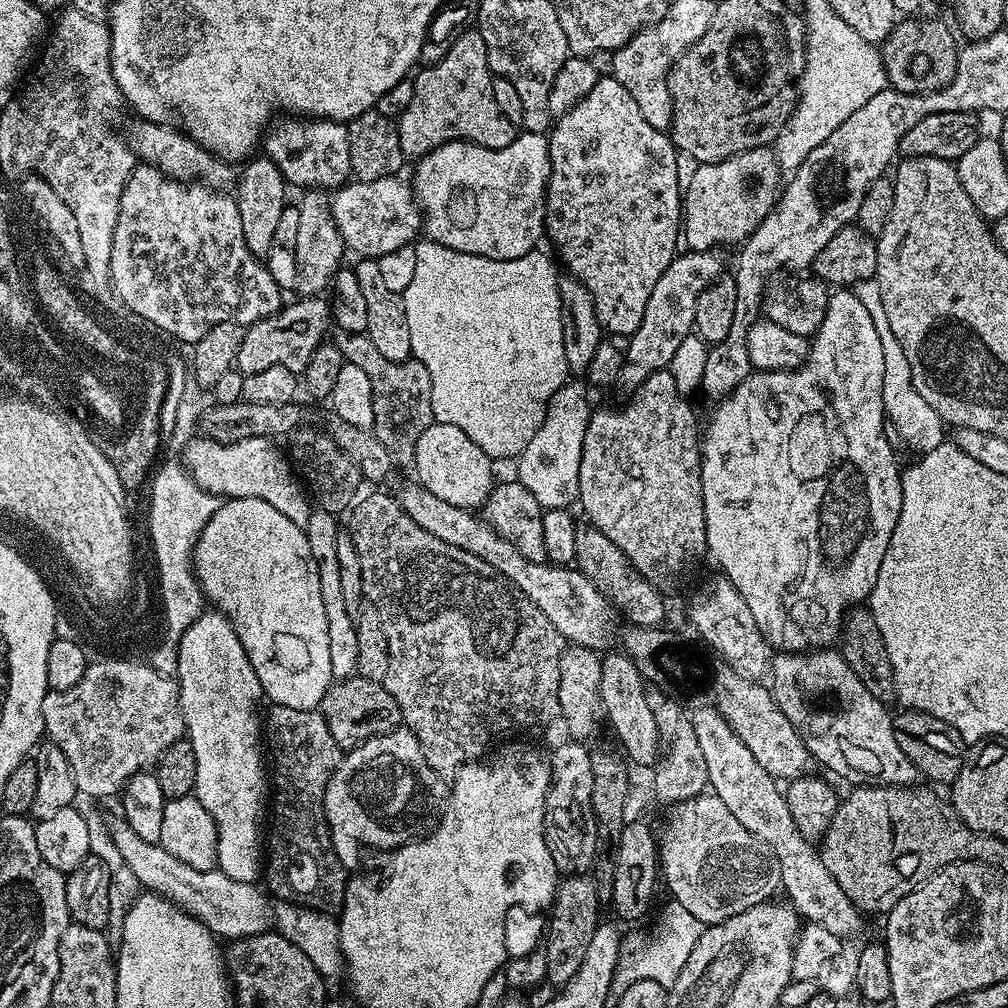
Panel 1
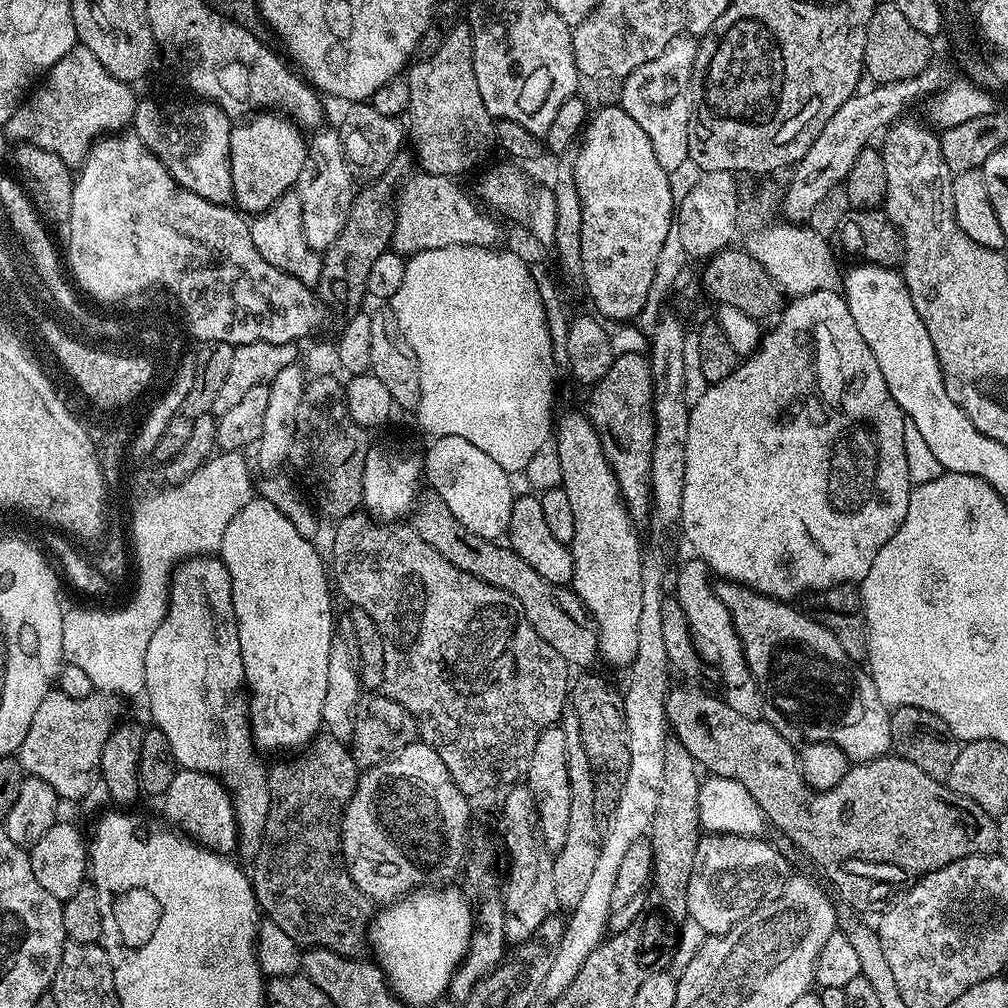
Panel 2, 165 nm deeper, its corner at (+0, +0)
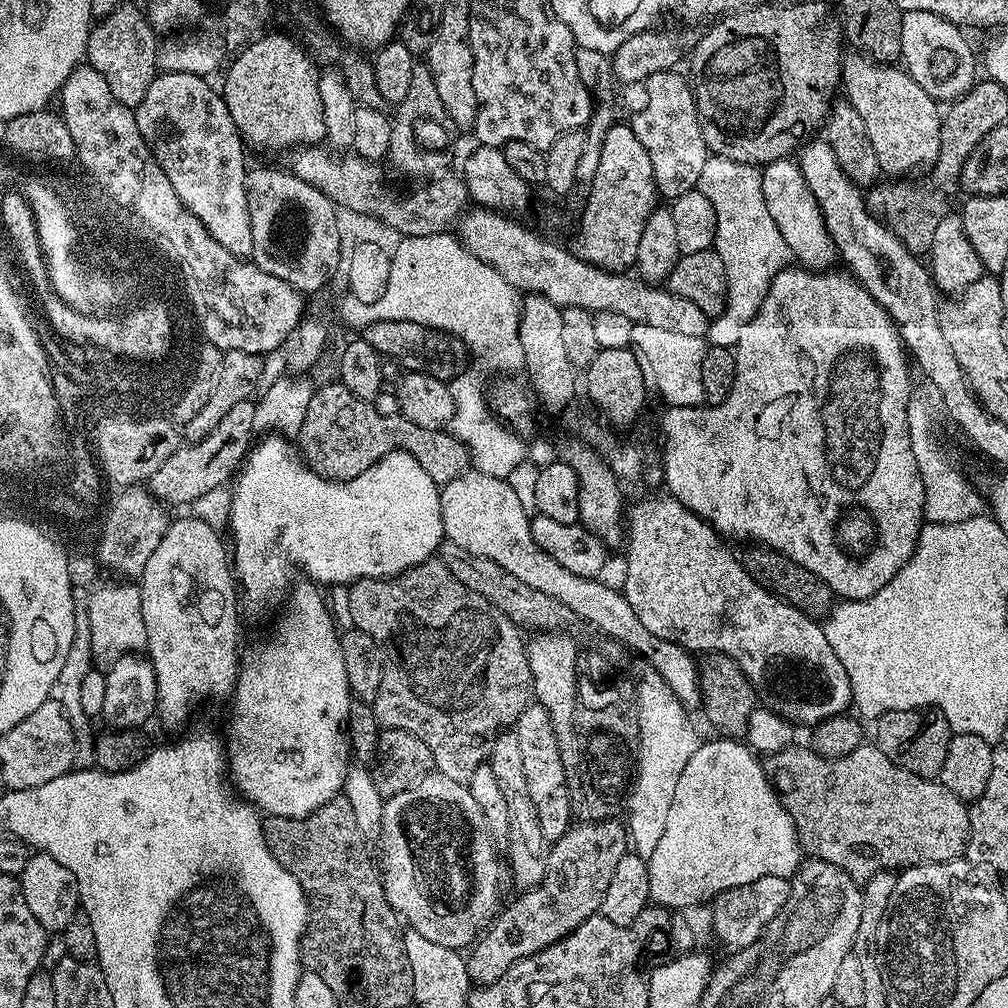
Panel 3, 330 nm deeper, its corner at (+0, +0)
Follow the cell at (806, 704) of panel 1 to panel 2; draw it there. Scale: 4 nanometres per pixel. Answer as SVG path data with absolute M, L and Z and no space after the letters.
M720 582L715 585L715 594L729 610L733 628L741 640L741 650L752 677L764 699L763 719L793 745L805 742L830 742L844 751L849 761L876 760L892 752L888 705L878 698L878 690L871 676L857 661L851 660L838 646L838 638L818 622L810 619L807 612L773 596L764 596L745 584Z

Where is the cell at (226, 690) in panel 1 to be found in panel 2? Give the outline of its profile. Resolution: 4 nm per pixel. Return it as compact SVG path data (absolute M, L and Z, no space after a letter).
M215 555L193 556L191 559L183 560L175 568L171 577L171 588L168 591L168 612L166 613L158 630L154 631L154 636L145 654L145 686L143 695L148 696L148 712L152 715L151 723L166 734L166 742L170 742L170 750L174 754L177 765L181 769L189 768L195 772L205 772L224 783L224 787L232 793L232 809L236 812L236 843L239 855L244 855L248 862L255 861L258 850L262 846L264 837L264 827L266 826L266 814L270 810L270 790L268 789L269 769L264 768L264 764L259 760L258 749L252 738L250 727L250 700L247 695L240 696L240 688L245 687L244 667L242 666L242 646L238 642L238 626L236 625L236 615L234 614L234 598L232 597L232 579L226 570L223 560Z

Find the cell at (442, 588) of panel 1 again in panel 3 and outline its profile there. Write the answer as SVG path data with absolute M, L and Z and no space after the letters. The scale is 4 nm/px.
M438 558L422 562L410 570L401 572L399 576L383 580L378 578L356 580L347 589L347 592L348 616L352 619L351 623L366 634L370 634L370 638L374 638L374 642L378 642L378 650L382 654L382 686L378 686L376 699L371 701L379 727L381 729L406 730L410 734L422 738L422 742L426 742L426 746L430 746L435 771L440 772L446 778L467 782L474 774L474 770L478 770L478 766L489 759L489 752L498 733L501 730L511 729L522 714L522 710L526 710L528 705L533 703L534 693L528 649L525 637L520 637L521 629L510 618L506 618L506 614L502 614L502 610L498 610L493 604L486 602L486 598L482 598L482 594L474 594L474 590L462 586L462 582L458 582L458 578L454 578L454 574L450 574L450 570L446 570L446 566Z

